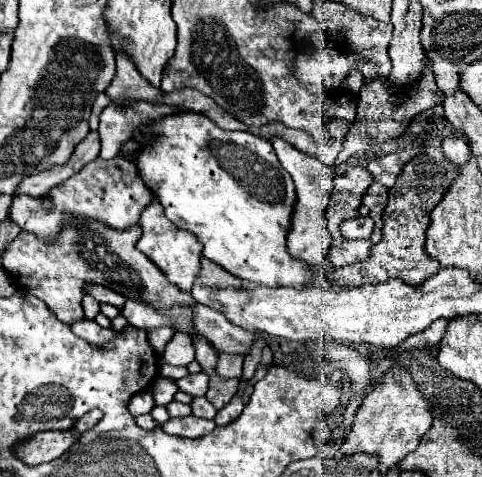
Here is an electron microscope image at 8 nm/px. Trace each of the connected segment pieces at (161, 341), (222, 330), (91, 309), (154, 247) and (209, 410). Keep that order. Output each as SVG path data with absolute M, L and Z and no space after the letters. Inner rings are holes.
M159 326L159 328L151 328L151 330L147 330L147 334L149 334L149 342L151 342L151 346L157 350L157 354L161 354L163 348L165 348L165 344L173 338L175 332L173 332L169 326Z
M203 304L195 308L195 328L199 328L199 332L203 332L203 336L207 336L215 348L219 348L219 352L247 356L251 346L257 342L253 332L243 332L243 328L239 330L233 324L227 324L221 312L215 312Z
M85 294L85 296L83 296L81 306L83 306L83 314L85 314L85 318L89 318L89 320L93 320L93 318L99 314L99 302L91 300L91 296L89 296L89 294Z
M155 194L151 198L151 204L141 212L139 222L143 228L143 236L137 244L137 248L145 256L149 256L151 262L155 262L173 284L179 284L179 288L183 288L183 290L191 290L195 274L199 272L199 258L201 258L201 250L203 250L203 244L197 240L197 236L191 232L179 230L171 220L167 220L167 216L163 214L163 206L159 204Z
M193 398L191 408L197 418L211 418L213 420L217 414L217 410L211 406L211 402L207 402L207 398Z

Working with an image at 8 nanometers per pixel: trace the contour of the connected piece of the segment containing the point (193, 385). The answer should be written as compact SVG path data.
M189 374L183 380L177 380L179 390L191 394L191 396L205 396L207 386L209 386L209 376L207 374Z

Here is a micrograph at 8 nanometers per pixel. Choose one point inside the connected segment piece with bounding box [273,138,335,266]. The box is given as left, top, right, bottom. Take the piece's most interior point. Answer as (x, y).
(309, 240)

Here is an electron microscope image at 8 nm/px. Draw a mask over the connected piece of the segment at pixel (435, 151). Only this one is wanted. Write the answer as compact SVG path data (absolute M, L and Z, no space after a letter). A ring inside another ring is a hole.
M427 148L427 154L413 158L399 174L395 186L389 190L389 202L383 212L383 240L375 244L371 256L359 264L331 268L321 266L319 274L325 274L329 282L343 286L351 284L377 284L389 278L401 278L405 284L421 284L427 276L439 272L439 262L425 252L425 230L429 228L431 208L443 198L451 180L455 180L455 166L443 156L441 148ZM427 156L427 158L425 158ZM359 266L359 268L357 268Z

